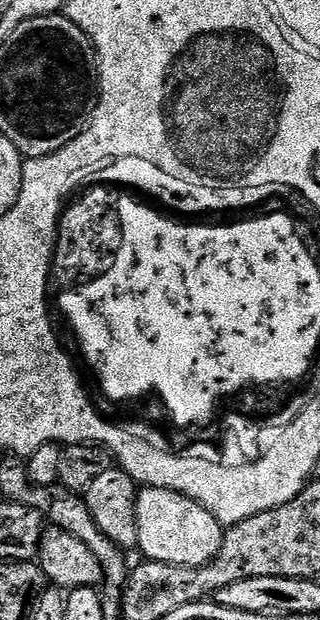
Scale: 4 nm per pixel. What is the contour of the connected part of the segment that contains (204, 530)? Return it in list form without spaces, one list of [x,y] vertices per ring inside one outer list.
[[[143,487],[139,491],[138,501],[136,502],[136,522],[138,523],[137,551],[143,552],[141,555],[148,560],[199,568],[204,566],[206,561],[213,560],[222,545],[223,525],[218,524],[216,518],[212,518],[209,510],[200,506],[200,502],[172,490]]]

